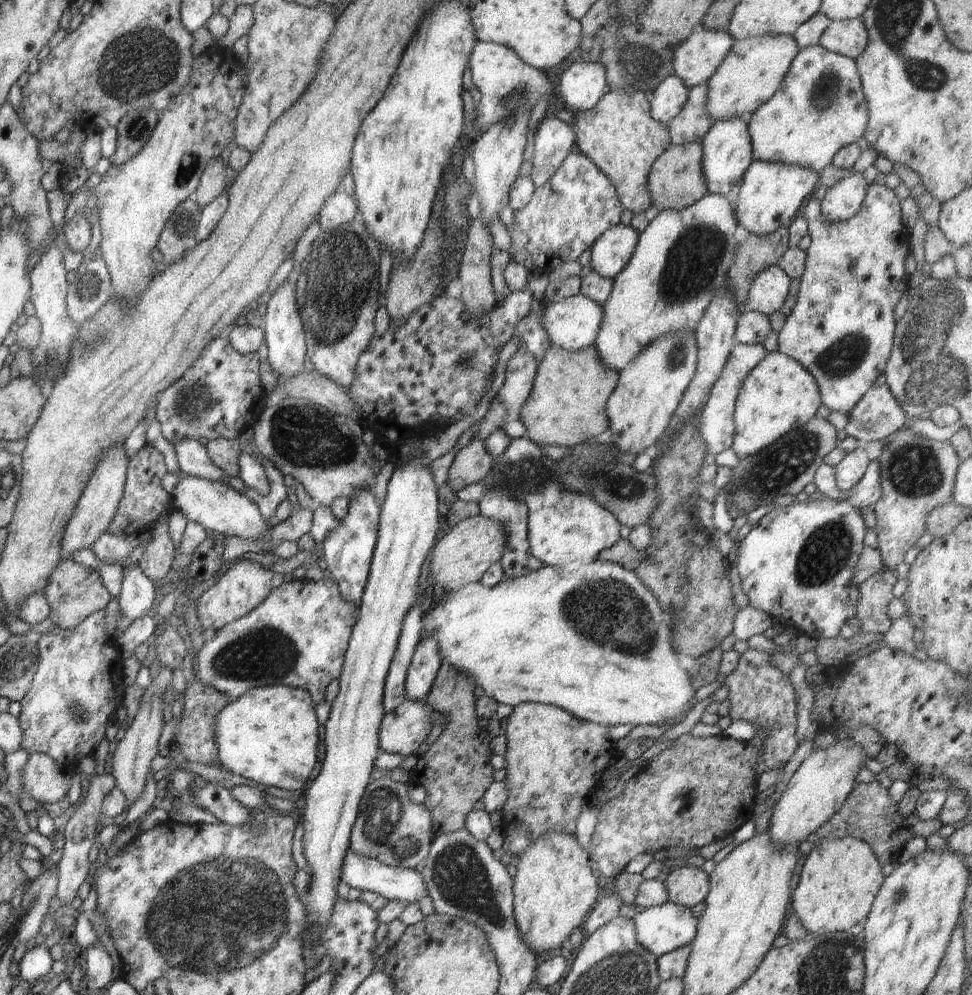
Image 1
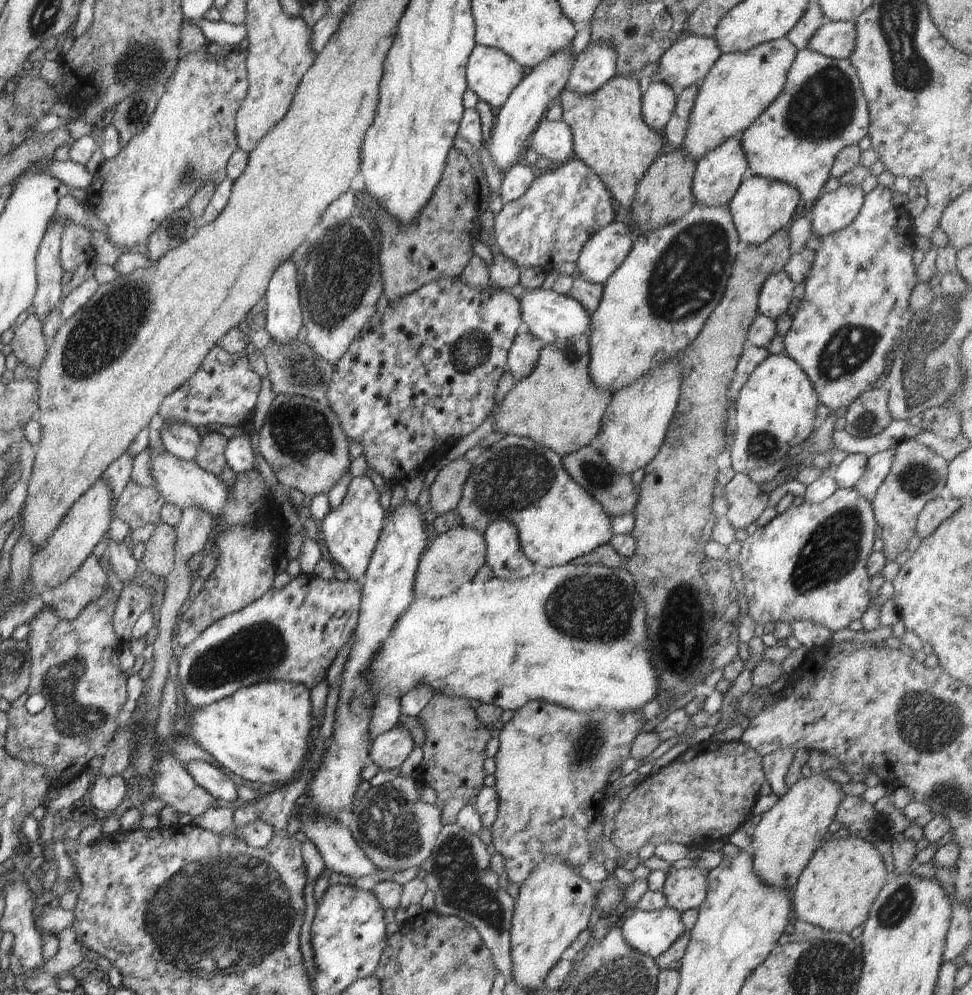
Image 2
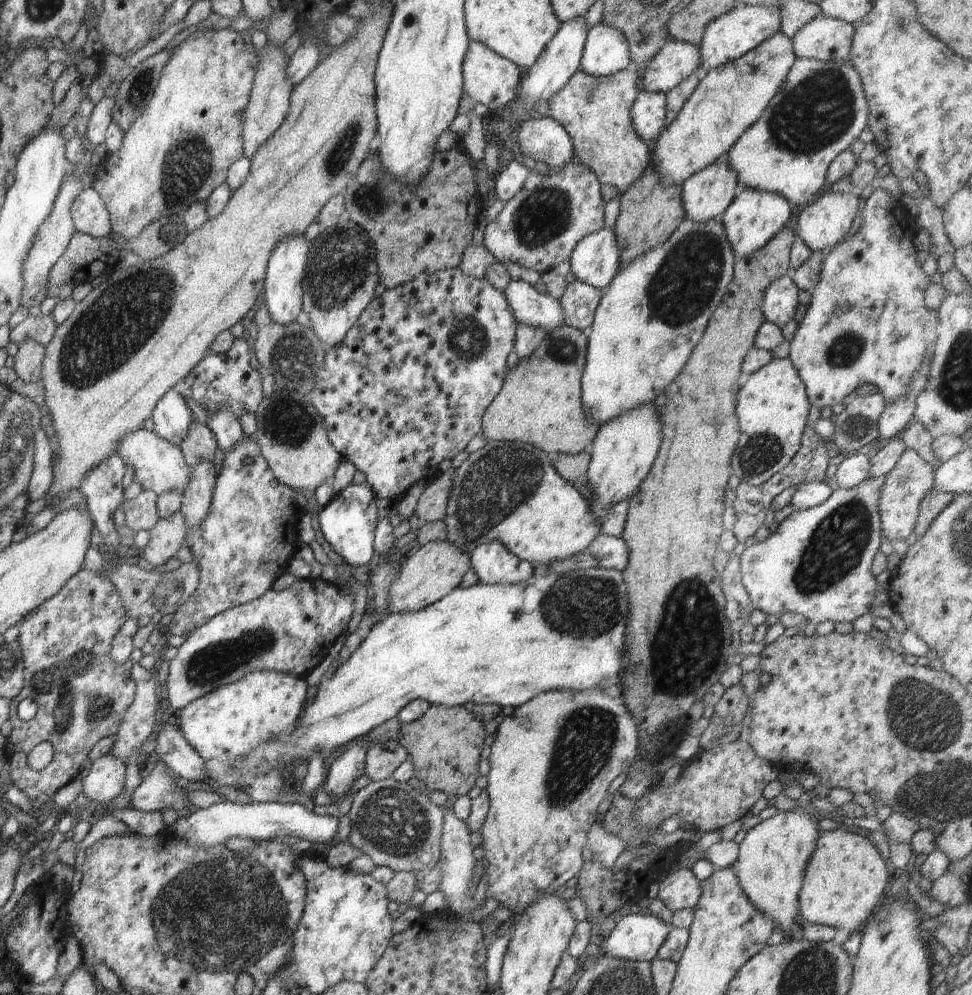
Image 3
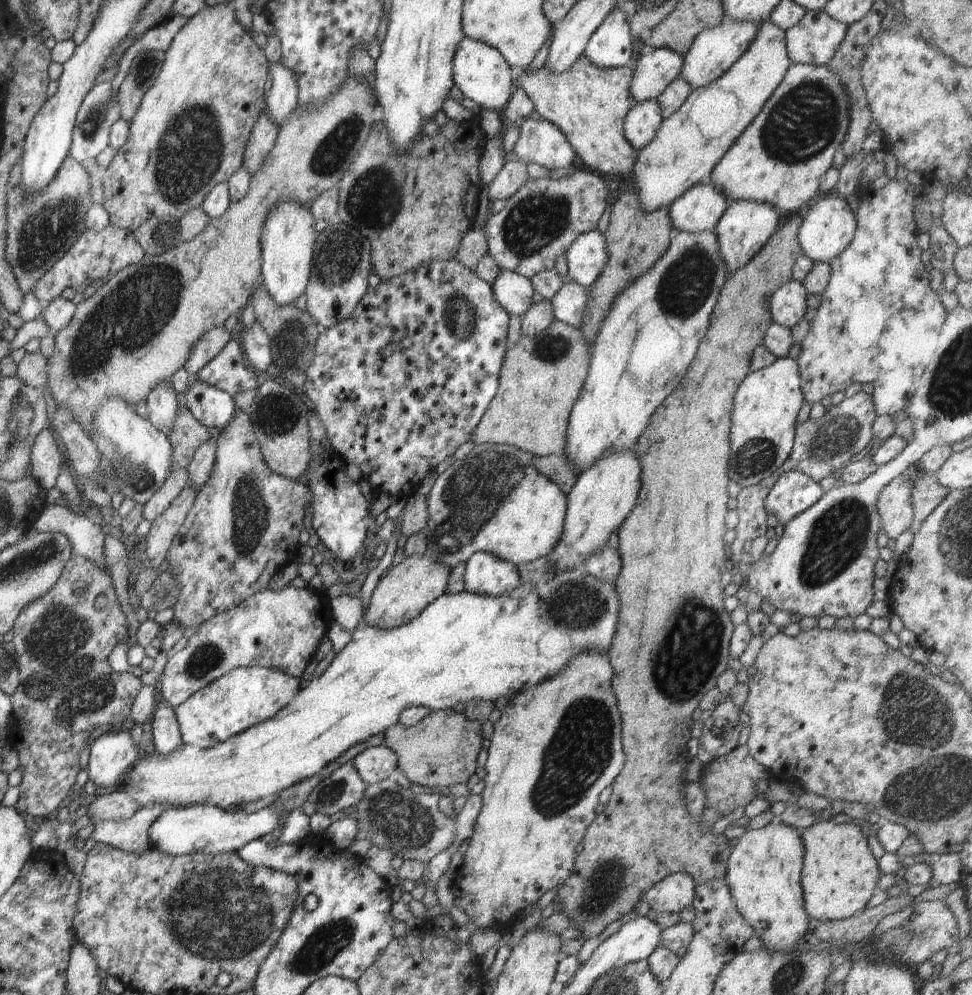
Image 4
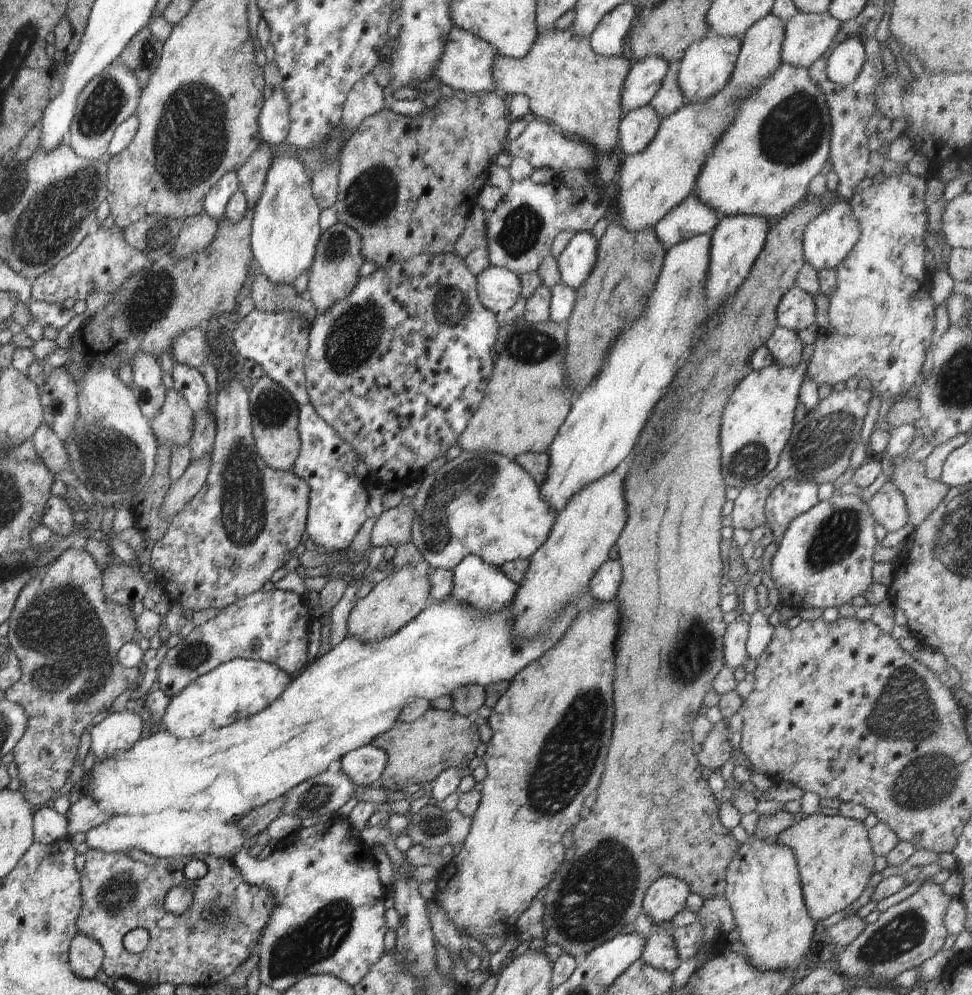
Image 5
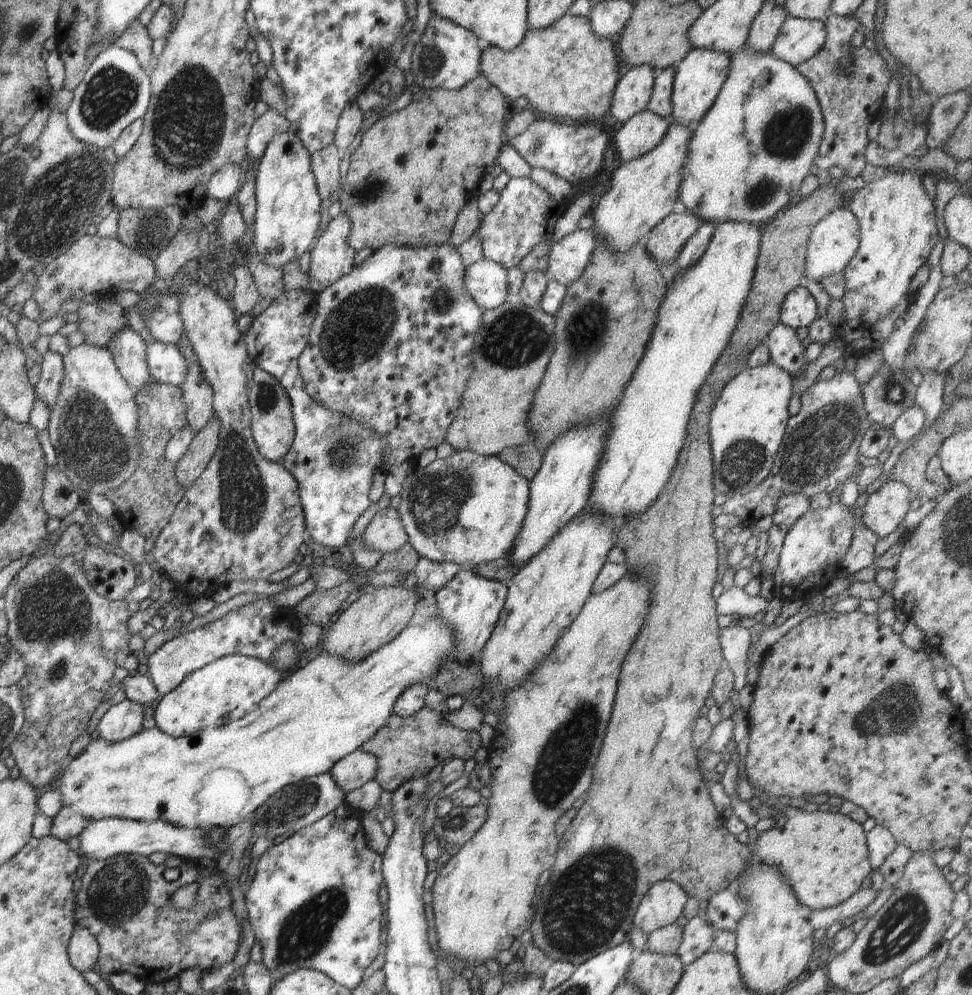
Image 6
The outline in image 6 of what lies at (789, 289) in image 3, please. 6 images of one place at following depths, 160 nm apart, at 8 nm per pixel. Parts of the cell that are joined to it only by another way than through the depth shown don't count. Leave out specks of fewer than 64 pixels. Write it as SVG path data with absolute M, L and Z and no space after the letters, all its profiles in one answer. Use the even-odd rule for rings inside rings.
M800 284L787 293L779 319L782 324L796 331L797 328L808 327L817 316L820 314L817 311L816 299L803 284Z

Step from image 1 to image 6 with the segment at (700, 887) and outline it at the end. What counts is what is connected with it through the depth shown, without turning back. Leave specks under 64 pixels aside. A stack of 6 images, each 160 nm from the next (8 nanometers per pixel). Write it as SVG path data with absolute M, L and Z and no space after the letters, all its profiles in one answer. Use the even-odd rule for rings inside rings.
M668 879L655 882L641 897L633 918L634 929L649 935L674 924L683 915L688 899L686 892L677 882Z

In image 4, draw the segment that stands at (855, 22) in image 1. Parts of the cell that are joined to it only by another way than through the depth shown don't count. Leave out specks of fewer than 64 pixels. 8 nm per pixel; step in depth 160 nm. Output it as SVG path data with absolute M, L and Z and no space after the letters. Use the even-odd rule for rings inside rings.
M808 11L802 20L799 20L792 28L785 30L787 53L792 63L805 65L827 65L838 46L844 40L847 24L830 18L824 11Z

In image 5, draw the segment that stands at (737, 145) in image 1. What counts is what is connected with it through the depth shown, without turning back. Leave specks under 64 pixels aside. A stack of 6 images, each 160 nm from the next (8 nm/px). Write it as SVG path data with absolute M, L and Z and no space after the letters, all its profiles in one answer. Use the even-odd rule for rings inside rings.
M690 193L654 226L656 238L667 251L696 235L710 235L717 225L718 212Z

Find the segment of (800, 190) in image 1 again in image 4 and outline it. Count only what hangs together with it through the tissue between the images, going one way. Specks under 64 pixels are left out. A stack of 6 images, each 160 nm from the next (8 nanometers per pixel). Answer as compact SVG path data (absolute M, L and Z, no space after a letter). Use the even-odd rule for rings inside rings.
M727 199L728 208L714 230L717 236L719 253L725 262L728 274L746 266L752 257L768 242L780 226L785 216L771 204L760 201Z

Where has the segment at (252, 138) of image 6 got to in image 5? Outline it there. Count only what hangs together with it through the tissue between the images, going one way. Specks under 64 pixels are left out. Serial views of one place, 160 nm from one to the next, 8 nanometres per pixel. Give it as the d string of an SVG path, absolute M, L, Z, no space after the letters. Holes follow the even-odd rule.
M283 90L274 91L273 96L264 103L258 119L258 132L262 143L276 148L285 142L289 133L289 104L283 95Z

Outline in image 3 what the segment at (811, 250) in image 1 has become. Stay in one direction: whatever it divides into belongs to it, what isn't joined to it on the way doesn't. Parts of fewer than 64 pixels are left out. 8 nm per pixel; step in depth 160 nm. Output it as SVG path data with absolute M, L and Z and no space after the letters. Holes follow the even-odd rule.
M797 58L762 116L743 132L727 152L727 161L736 172L737 182L749 189L778 193L792 206L808 205L827 188L827 170L834 157L848 149L852 140L860 136L868 119L868 103L861 78L849 62ZM875 188L870 197L865 199L862 216L863 221L858 232L852 238L846 238L843 242L839 242L832 250L826 253L819 276L820 280L814 287L813 292L810 293L811 301L809 302L806 314L799 322L794 340L790 342L789 359L798 371L798 376L800 376L804 383L808 400L814 408L832 408L836 404L840 404L848 394L854 394L856 388L860 388L863 384L878 386L878 392L881 393L887 404L891 405L907 393L913 374L932 356L933 346L937 341L939 314L934 309L928 308L924 302L925 292L931 283L931 277L923 271L923 268L916 261L917 249L914 247L912 241L918 230L914 226L914 218L908 212L904 212L904 208L898 204L898 199L888 191L880 188Z

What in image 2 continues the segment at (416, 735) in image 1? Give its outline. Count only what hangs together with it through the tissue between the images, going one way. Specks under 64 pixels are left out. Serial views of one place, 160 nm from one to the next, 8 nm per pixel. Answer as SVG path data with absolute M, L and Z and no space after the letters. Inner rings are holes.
M396 726L371 742L369 760L379 766L379 770L394 770L408 758L414 747L411 734L404 727Z

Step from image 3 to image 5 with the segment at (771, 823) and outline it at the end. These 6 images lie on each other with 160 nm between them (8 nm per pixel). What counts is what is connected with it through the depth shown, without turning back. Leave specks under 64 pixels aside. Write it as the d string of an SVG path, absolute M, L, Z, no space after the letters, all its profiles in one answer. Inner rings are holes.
M750 836L740 845L728 865L724 897L730 905L735 927L738 928L739 940L744 944L744 956L757 969L764 972L796 969L808 954L817 922L808 914L801 888L801 878L793 850L776 842L775 839L766 838L760 841Z

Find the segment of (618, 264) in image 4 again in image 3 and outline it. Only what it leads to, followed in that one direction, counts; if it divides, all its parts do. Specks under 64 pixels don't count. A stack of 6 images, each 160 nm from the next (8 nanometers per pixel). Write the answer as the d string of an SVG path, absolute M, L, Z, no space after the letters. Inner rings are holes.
M648 169L634 185L623 192L620 199L619 217L614 231L621 255L620 266L627 265L638 256L663 245L685 219L681 201L682 185L664 185L659 182L655 170Z

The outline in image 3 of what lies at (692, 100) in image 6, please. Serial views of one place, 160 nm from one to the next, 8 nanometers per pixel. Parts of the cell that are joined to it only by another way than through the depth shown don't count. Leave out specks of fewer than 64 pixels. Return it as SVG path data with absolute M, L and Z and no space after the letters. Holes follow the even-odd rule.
M739 4L729 13L719 16L713 20L705 31L698 45L701 63L697 73L701 76L711 70L744 56L747 52L754 50L761 42L768 40L773 34L780 31L781 10L779 6L746 6Z

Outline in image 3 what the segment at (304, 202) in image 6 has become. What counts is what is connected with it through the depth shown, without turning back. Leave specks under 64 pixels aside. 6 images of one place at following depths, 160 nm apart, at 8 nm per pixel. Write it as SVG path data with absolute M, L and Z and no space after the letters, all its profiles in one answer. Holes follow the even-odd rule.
M286 235L280 239L271 252L265 274L263 294L273 322L285 325L296 322L303 305L302 279L308 260L310 242L304 235Z

